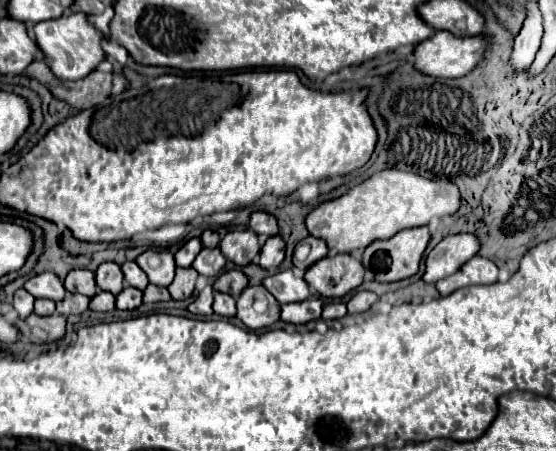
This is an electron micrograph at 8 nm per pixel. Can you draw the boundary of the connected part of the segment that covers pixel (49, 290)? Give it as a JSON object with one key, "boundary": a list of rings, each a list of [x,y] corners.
{"boundary":[[[40,273],[32,279],[28,279],[24,283],[26,291],[32,293],[36,299],[44,297],[44,299],[52,299],[52,301],[60,301],[66,295],[66,289],[62,285],[62,281],[54,275],[54,273]]]}

